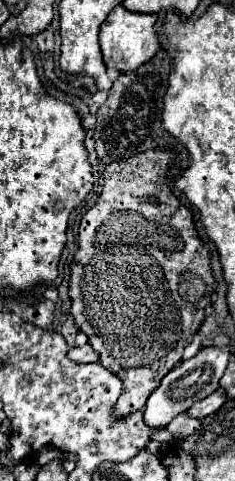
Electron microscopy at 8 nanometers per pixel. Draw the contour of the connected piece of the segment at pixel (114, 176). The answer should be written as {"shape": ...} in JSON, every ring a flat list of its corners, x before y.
{"shape":[[149,149,141,155,133,155,129,159,109,163,105,167,105,173,103,173,103,177,105,177,103,191,101,191,97,203,83,215,81,225,79,225,79,249,77,249,77,253,73,257,73,263,71,263,71,283,69,283,71,315,77,323,77,327,87,333,89,345,99,353,99,361,123,381,123,393,121,393,119,401,113,407,115,417,127,417,127,415,131,415,131,413,145,407,149,395,159,387,161,379,181,361,183,349,193,341,201,321,205,319,205,307,211,305,209,293,211,293,211,287,213,287,215,279,213,279,213,271,211,271,209,249,197,235,197,229,195,229,195,223,193,223,193,211,189,207,185,207,183,201,179,197,175,197,171,187,167,185,169,167,175,165,175,163,177,163,177,155,175,155,173,149]]}

